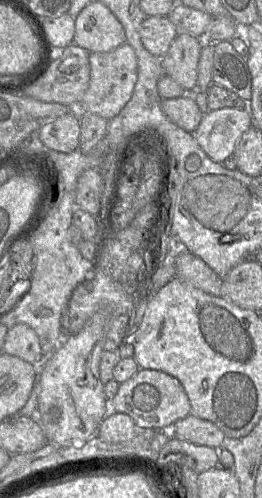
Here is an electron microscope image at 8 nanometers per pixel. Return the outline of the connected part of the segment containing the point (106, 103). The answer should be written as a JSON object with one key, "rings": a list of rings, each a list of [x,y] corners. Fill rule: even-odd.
{"rings":[[[129,43],[110,52],[89,52],[90,81],[80,102],[81,111],[89,111],[107,120],[119,114],[132,97],[138,76],[138,61]]]}

